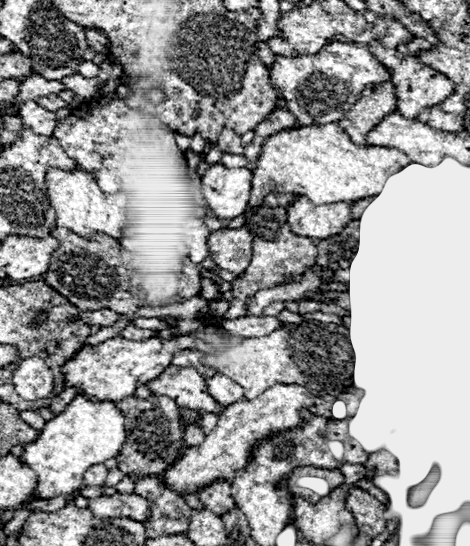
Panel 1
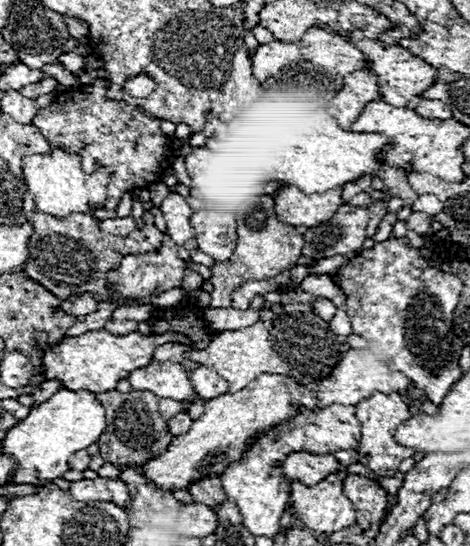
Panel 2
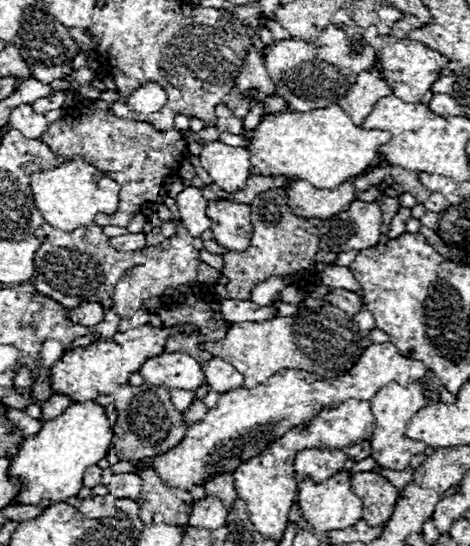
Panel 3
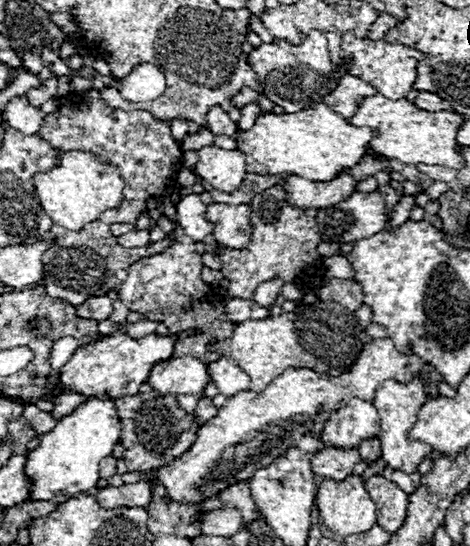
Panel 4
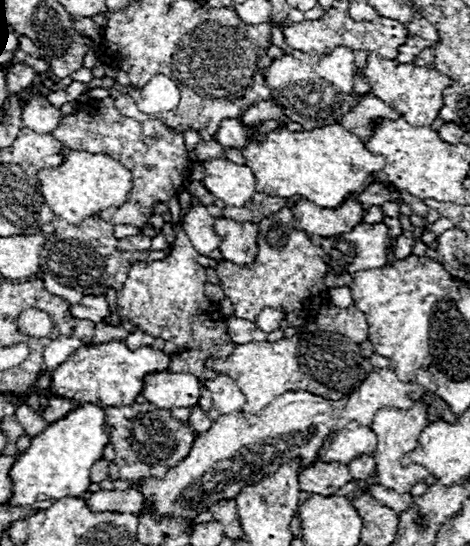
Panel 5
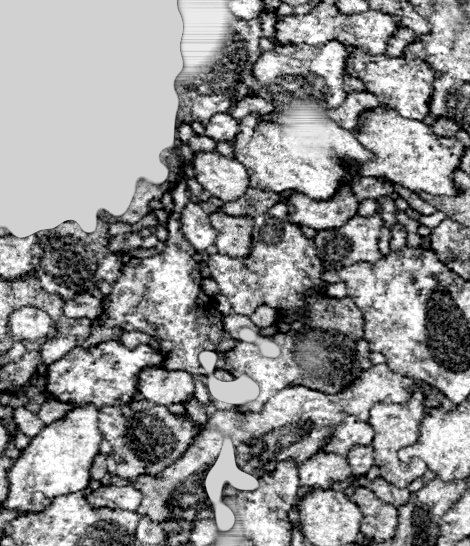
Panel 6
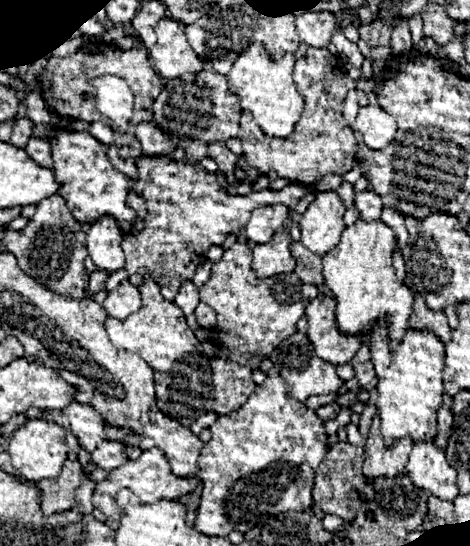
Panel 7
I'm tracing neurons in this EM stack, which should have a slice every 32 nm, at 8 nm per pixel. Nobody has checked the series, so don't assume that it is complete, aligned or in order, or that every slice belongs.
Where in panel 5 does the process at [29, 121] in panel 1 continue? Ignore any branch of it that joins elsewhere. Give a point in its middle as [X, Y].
[38, 116]

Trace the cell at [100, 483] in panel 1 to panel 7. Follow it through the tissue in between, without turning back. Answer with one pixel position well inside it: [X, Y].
[3, 217]

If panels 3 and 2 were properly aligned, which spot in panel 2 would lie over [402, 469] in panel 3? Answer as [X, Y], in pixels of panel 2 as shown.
[392, 474]

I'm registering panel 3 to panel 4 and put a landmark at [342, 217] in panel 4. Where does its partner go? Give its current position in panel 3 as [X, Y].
[341, 226]

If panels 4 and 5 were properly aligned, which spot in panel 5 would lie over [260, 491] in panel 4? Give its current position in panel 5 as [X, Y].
[244, 507]

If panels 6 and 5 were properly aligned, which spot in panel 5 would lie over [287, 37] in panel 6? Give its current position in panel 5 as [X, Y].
[295, 41]

